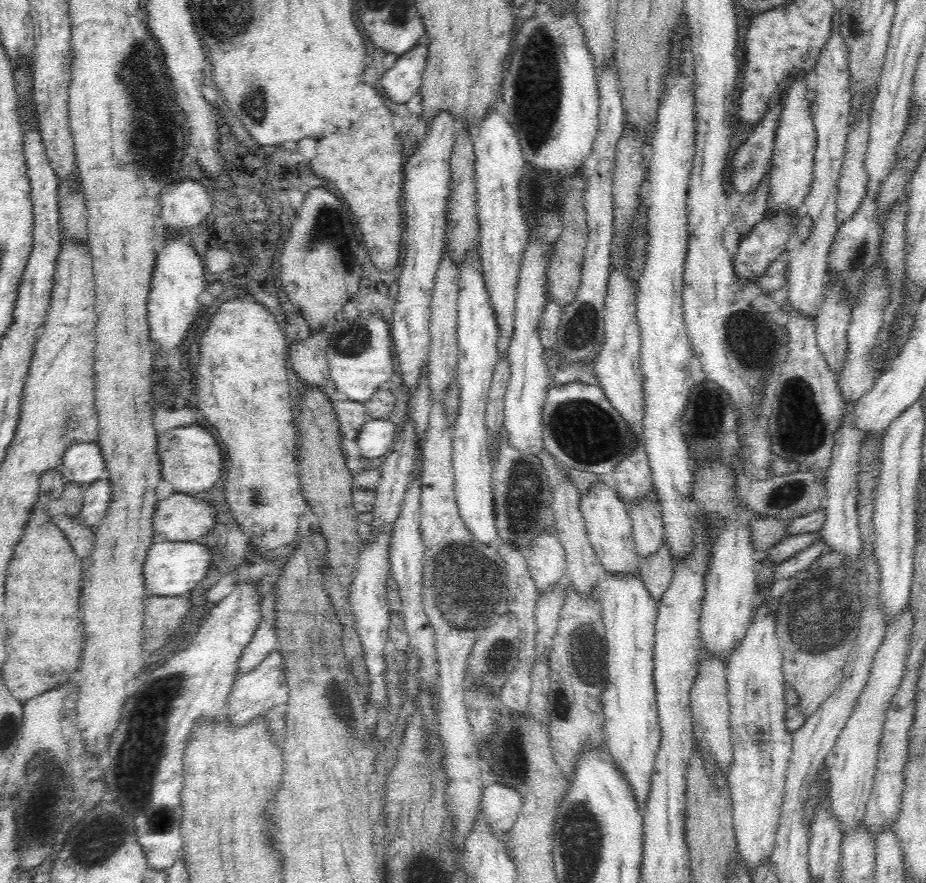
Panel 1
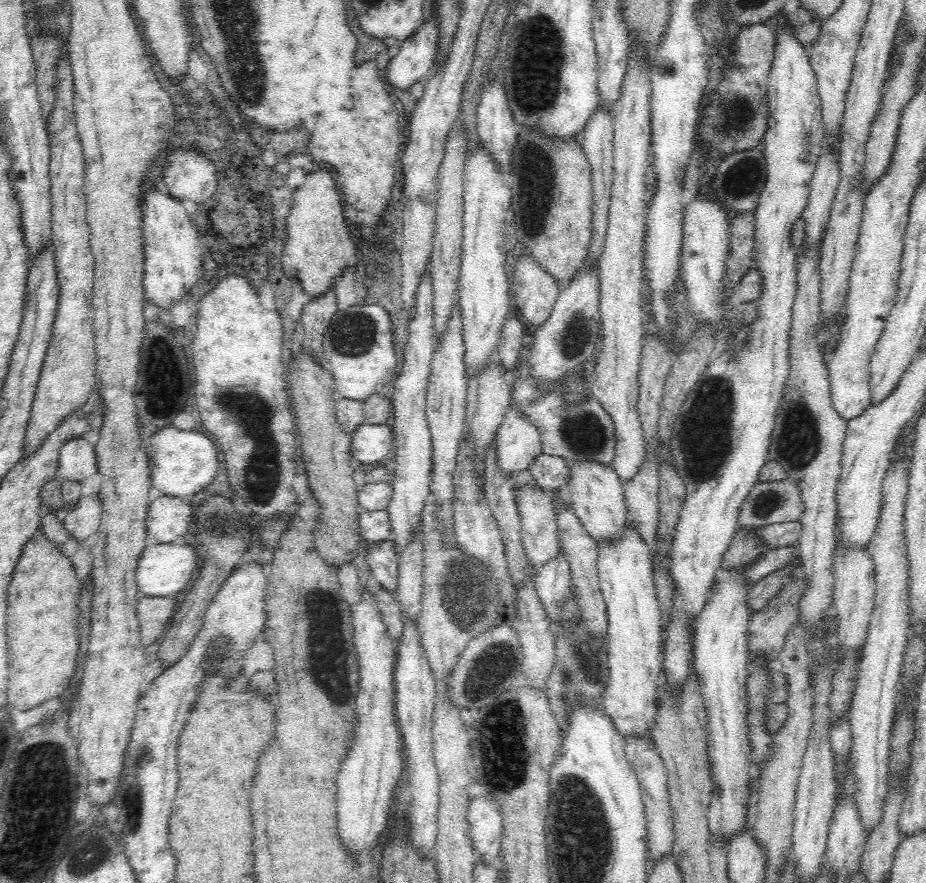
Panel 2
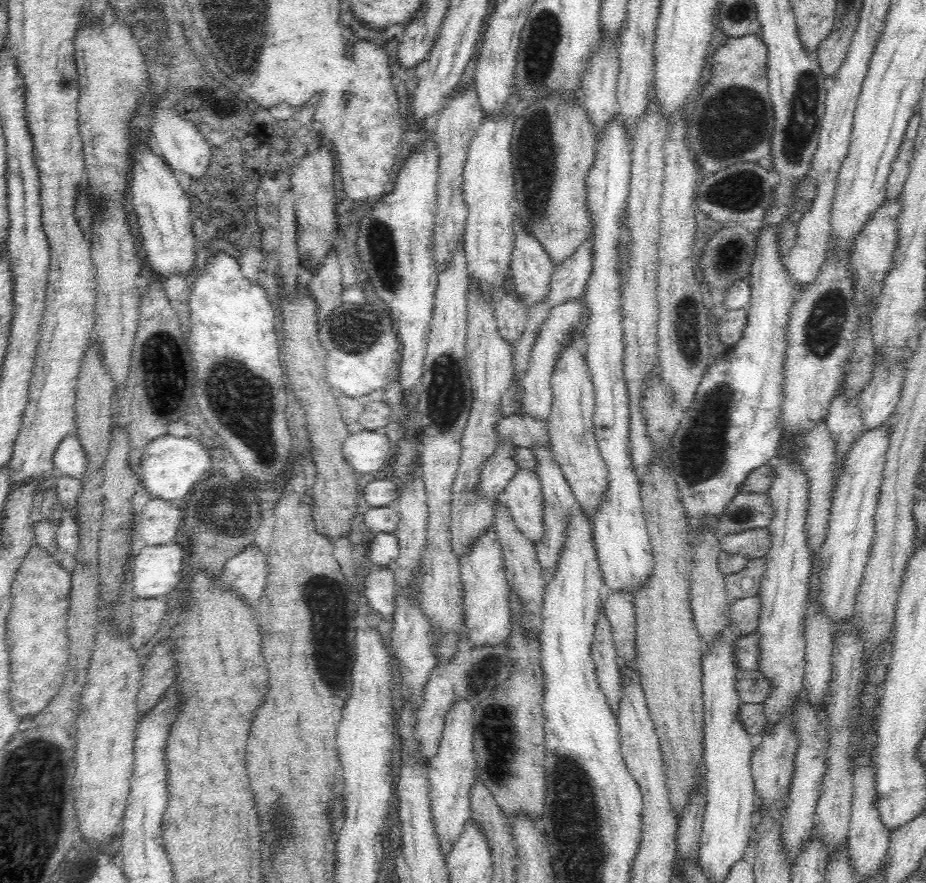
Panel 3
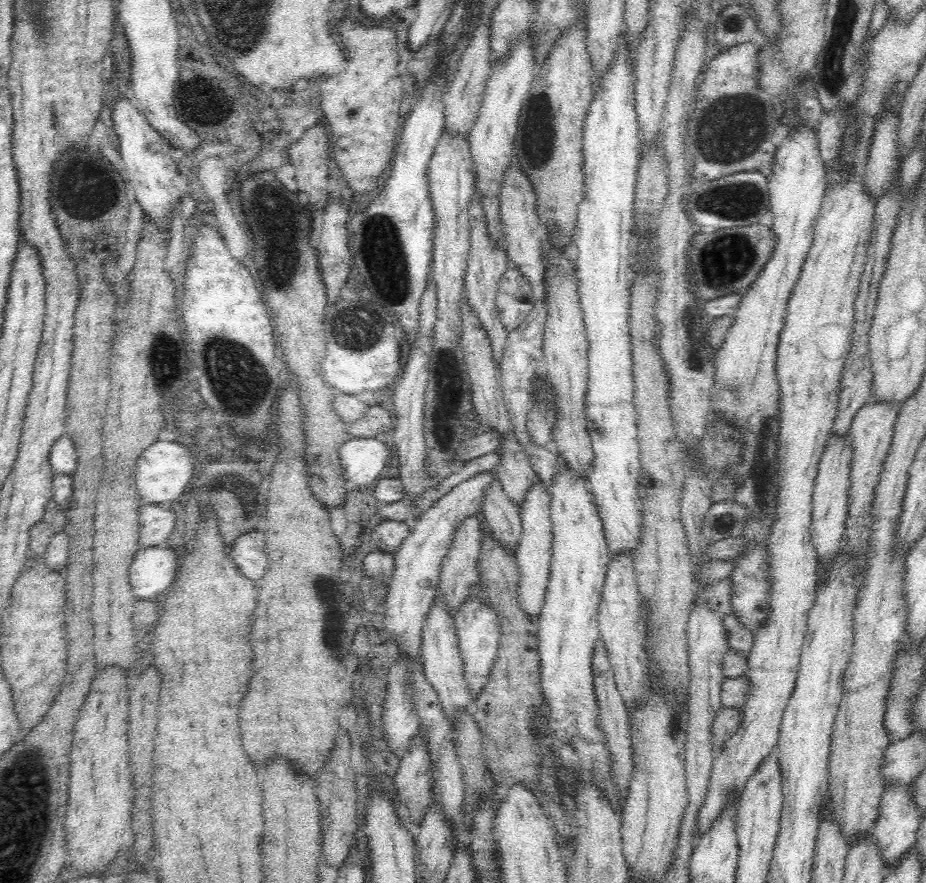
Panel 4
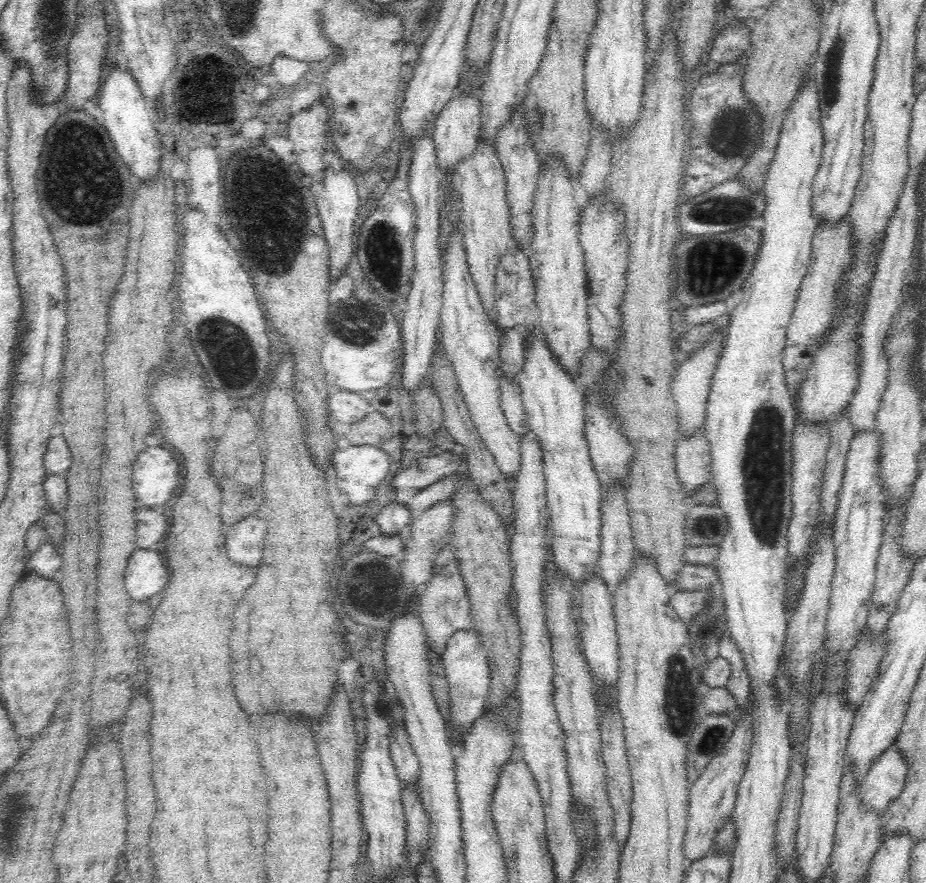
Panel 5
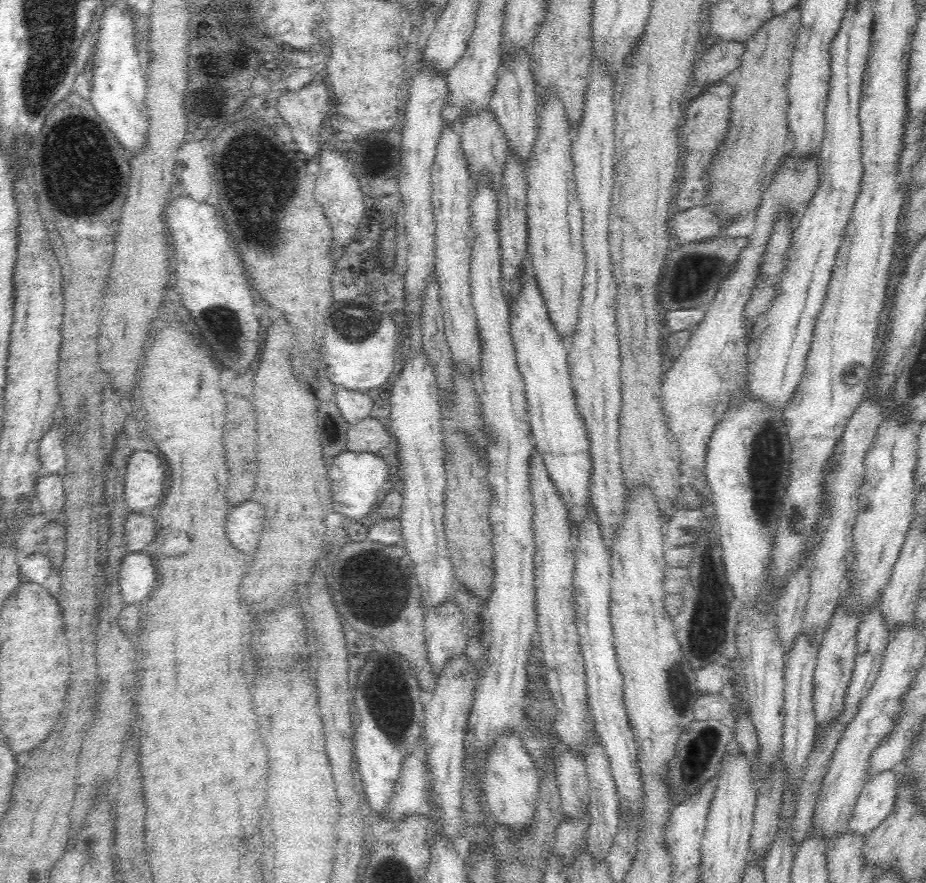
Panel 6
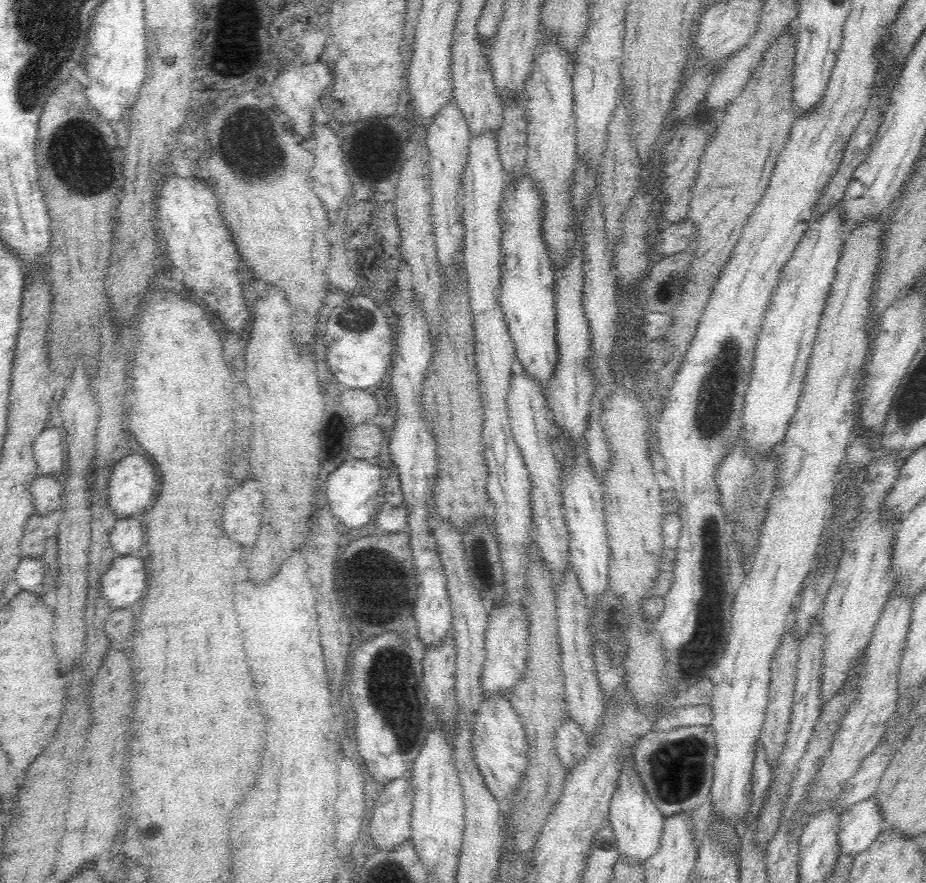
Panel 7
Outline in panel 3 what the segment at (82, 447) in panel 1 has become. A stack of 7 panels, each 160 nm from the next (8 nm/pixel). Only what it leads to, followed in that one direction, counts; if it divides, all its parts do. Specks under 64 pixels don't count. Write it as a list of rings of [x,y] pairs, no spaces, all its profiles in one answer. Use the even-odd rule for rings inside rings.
[[[76,435],[66,436],[60,442],[52,462],[63,476],[81,479],[86,470],[86,459]]]

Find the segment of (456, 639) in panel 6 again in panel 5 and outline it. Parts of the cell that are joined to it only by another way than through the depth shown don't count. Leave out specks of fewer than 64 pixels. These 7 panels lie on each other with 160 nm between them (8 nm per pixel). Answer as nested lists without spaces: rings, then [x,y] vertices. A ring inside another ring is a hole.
[[[455,560],[448,562],[441,568],[441,573],[428,580],[424,594],[420,600],[420,619],[424,634],[426,634],[426,646],[430,651],[434,651],[438,656],[445,653],[448,641],[452,635],[464,629],[472,629],[472,619],[470,616],[470,605],[466,597],[466,587],[460,577],[458,564]]]

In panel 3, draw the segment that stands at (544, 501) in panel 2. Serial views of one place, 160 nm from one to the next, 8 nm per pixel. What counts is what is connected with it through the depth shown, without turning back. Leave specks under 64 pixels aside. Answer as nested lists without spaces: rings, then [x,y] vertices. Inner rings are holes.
[[[516,468],[515,476],[496,498],[512,513],[516,526],[533,543],[542,539],[543,506],[537,474],[529,468]]]

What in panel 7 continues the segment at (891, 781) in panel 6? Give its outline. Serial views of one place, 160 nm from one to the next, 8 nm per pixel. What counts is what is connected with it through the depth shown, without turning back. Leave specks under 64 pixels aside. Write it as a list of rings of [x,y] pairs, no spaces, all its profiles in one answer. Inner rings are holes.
[[[876,799],[858,802],[839,817],[838,832],[836,832],[840,847],[839,855],[858,856],[868,850],[881,833],[882,817],[878,813]]]

